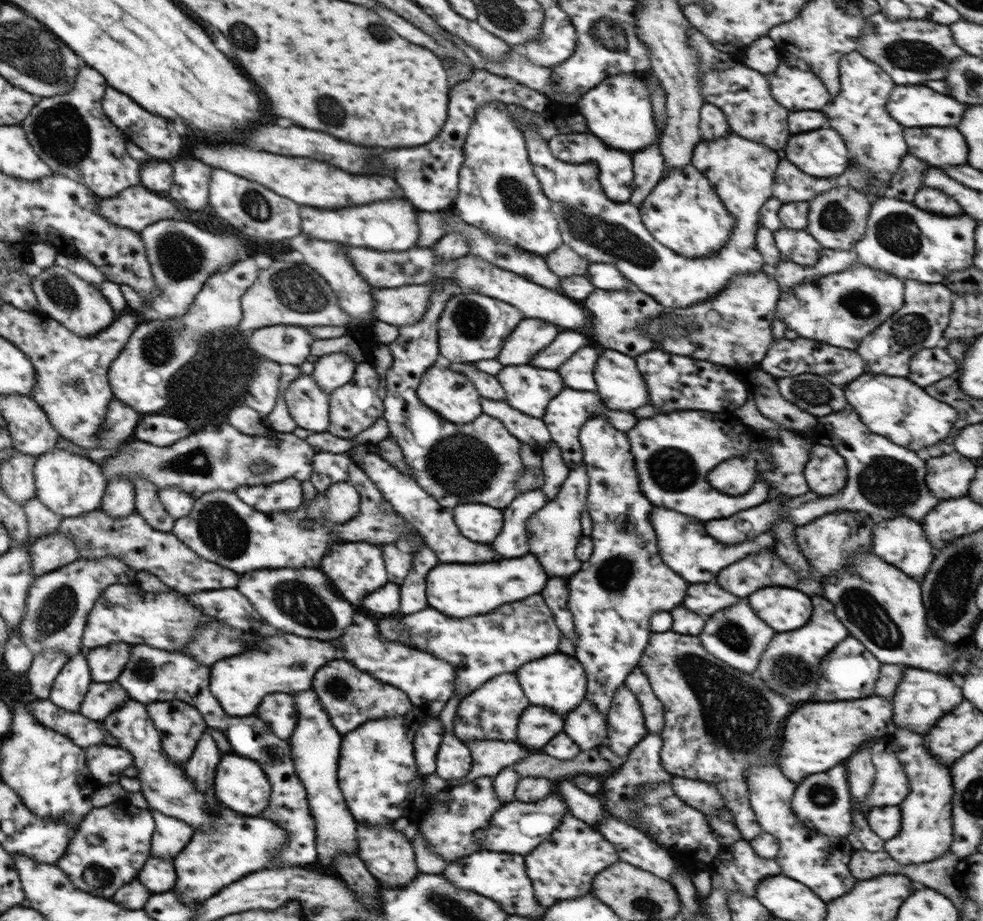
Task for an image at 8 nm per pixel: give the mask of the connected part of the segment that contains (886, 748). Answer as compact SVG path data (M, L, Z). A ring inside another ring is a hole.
M882 738L870 747L872 764L875 766L874 784L868 792L866 802L860 803L861 810L870 811L872 807L899 805L910 794L910 781L902 763L898 761L892 738Z

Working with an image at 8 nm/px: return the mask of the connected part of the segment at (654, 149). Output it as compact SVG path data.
M659 139L641 151L635 152L632 160L634 190L629 201L640 208L644 199L654 190L654 186L666 172Z

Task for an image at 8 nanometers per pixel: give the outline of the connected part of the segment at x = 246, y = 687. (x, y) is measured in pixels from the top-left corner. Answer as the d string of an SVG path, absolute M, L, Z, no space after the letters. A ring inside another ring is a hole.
M290 634L269 636L264 650L244 650L230 660L222 659L214 664L210 690L230 716L245 717L256 714L266 695L275 692L292 694L313 688L312 680L318 669L338 658L338 650L330 642Z

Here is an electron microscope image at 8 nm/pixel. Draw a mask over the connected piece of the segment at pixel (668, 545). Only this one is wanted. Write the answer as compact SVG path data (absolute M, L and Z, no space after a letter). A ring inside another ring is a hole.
M656 508L654 516L650 514L650 520L652 520L652 526L658 536L658 550L662 560L688 582L710 582L716 578L716 574L722 568L734 564L740 558L746 558L748 554L752 554L756 550L764 550L764 548L776 550L776 542L774 542L776 538L771 531L768 531L768 534L762 533L760 536L756 536L756 540L746 540L732 548L732 546L718 544L712 536L706 534L704 524L700 524L694 518L682 516L678 512L670 512L666 508Z

